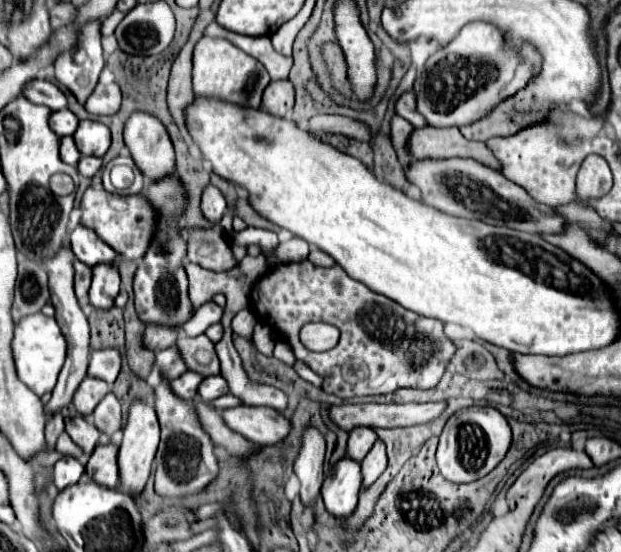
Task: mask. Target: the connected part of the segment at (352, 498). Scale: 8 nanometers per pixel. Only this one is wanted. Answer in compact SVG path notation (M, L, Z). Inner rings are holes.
M342 457L322 485L322 499L326 503L326 509L334 517L352 515L358 503L360 485L362 485L360 463L350 457Z

